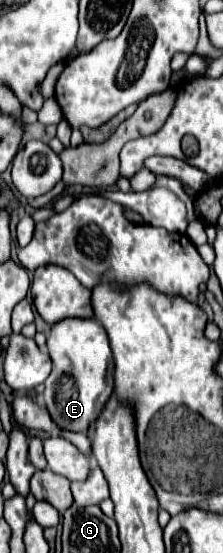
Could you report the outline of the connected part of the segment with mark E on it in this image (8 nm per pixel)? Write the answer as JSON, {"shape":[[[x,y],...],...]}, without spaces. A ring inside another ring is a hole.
{"shape":[[[63,319],[47,337],[53,371],[45,379],[43,401],[61,431],[87,433],[111,395],[111,347],[105,329],[95,319]]]}

